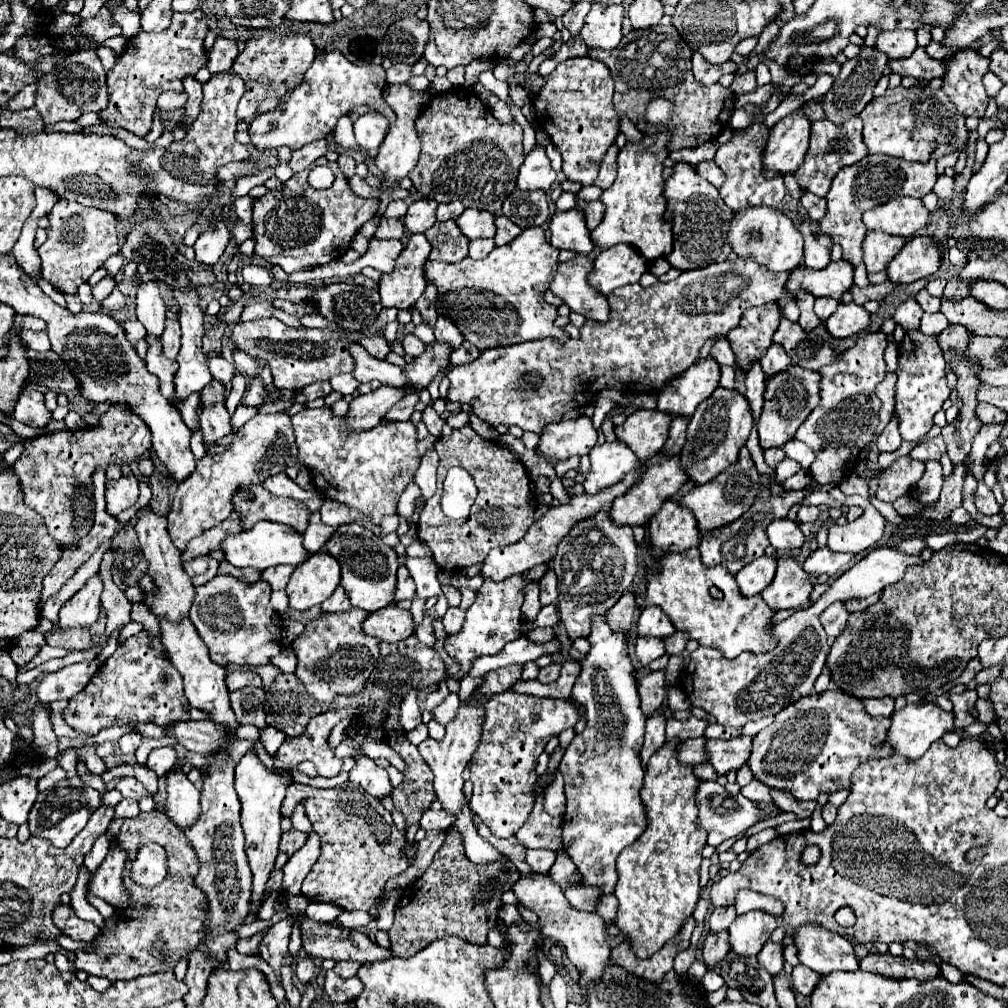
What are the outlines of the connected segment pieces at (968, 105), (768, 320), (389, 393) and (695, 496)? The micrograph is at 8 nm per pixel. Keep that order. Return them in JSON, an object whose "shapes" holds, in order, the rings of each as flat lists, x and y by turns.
{"shapes":[[[971,48,951,56,941,88,957,106,959,114,983,118,989,96,985,92,981,78,987,72,987,68,989,68,989,58,979,56]],[[765,304,761,308,749,308,739,326,735,326,727,340,735,352,735,368,747,372,753,362,759,362,763,352,771,346,775,328,779,326,777,304]],[[381,386,375,392,353,398,347,410,347,428,351,428,351,432,363,432,375,428,383,418,383,414,401,398,403,392,393,390,389,386]],[[743,446,737,462,731,468,727,468,727,472,723,472,723,476,717,476,715,480,689,490,679,500,679,504,689,508,695,514,697,526,699,526,699,540,701,540,703,534,717,530,717,528,723,528,723,526,735,522,741,514,745,514,751,508,753,500,759,496,759,492,761,492,761,476,755,470,755,464,749,456,749,450]]]}

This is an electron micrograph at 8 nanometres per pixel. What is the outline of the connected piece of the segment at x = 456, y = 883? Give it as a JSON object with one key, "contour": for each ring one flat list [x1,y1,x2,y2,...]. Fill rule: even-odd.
{"contour":[[455,826,447,828,445,842,435,852,433,862,419,880,405,888,399,900,395,922,387,930,391,950,399,958,409,958,433,940,447,936,457,936,479,946,487,944,487,932,497,924,497,910,503,906,501,896,515,884,515,880,519,880,519,870,509,858,499,860,499,864,471,864,465,856,459,830],[459,894,467,894,467,900]]}

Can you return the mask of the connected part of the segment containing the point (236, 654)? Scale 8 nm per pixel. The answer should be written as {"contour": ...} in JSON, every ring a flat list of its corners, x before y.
{"contour":[[215,576,203,586,195,586,195,598,189,612,199,636,209,648,209,656,215,664,269,664,281,650,283,620,269,604,271,586,265,580,255,584,237,580,233,576]]}

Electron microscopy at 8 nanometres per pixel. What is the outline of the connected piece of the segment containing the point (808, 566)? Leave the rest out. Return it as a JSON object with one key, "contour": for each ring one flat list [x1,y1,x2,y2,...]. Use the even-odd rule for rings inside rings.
{"contour":[[819,548,815,550,805,562,803,562,803,570,805,572,817,572,817,574,839,574,843,568,847,568,853,562,853,554,839,554,833,552,829,548]]}

